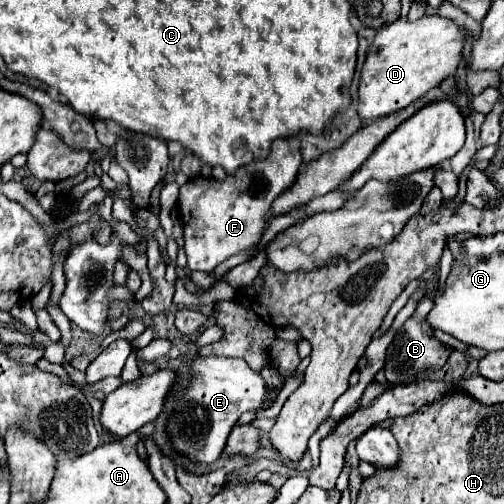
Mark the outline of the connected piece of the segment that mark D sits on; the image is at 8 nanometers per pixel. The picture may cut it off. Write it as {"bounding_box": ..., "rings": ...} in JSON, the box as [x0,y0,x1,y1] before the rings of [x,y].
{"bounding_box":[359,15,465,123],"rings":[[[425,15],[417,21],[397,19],[381,27],[367,49],[359,79],[359,119],[371,123],[377,117],[391,115],[425,97],[425,93],[437,87],[445,77],[455,75],[461,61],[463,31],[465,27],[457,27],[441,15]]]}

